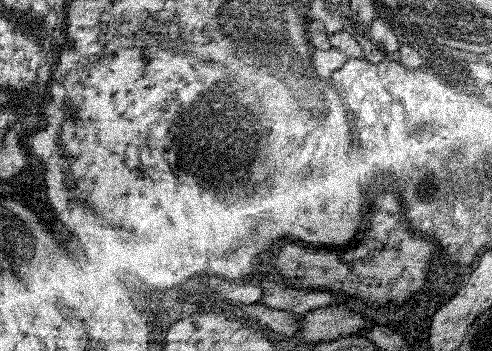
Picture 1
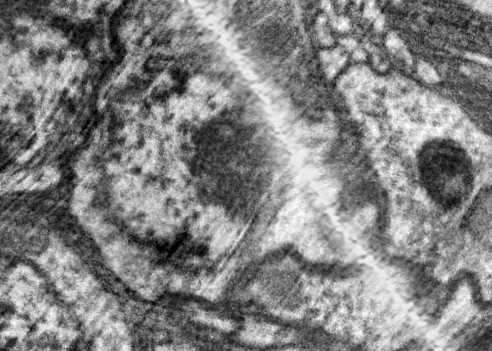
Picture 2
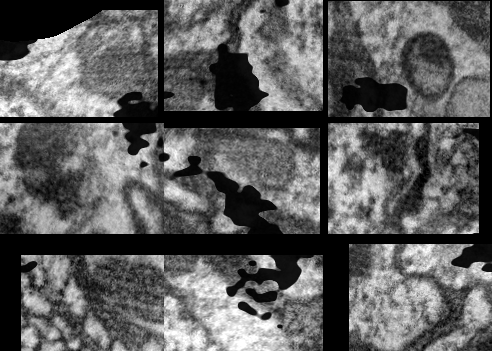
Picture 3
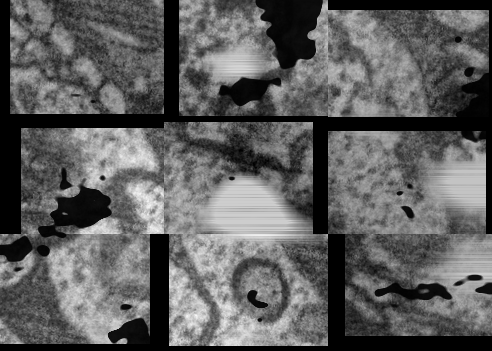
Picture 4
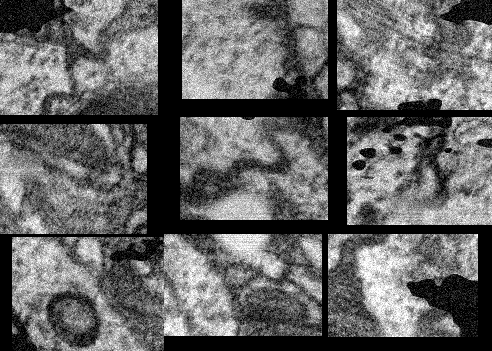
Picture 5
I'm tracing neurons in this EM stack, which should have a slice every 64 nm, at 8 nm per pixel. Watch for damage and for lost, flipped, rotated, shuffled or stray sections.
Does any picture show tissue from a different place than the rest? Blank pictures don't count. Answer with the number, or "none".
none

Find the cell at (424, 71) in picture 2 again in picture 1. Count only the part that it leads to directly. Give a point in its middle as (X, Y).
(410, 59)

